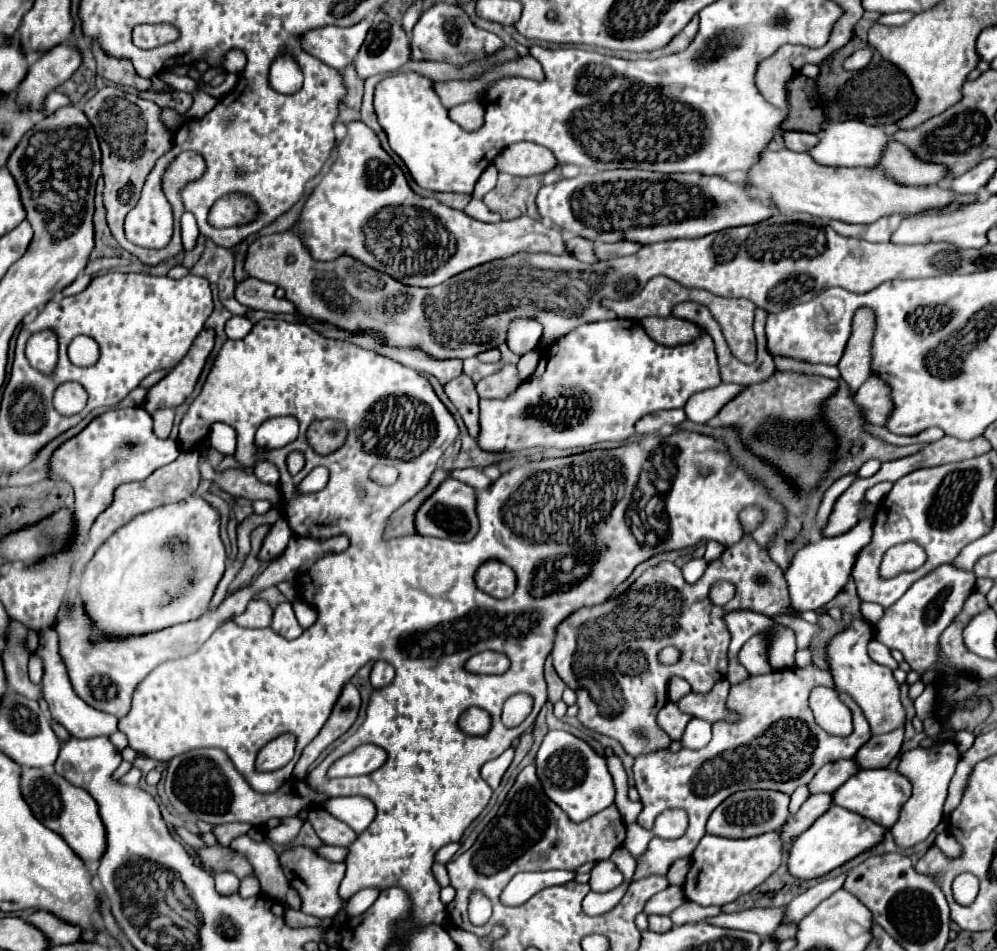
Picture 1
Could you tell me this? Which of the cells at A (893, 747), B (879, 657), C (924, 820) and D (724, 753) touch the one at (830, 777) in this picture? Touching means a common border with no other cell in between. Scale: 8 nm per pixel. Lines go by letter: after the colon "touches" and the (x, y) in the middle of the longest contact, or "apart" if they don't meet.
A: touches (857, 763)
B: apart
C: apart
D: touches (826, 764)

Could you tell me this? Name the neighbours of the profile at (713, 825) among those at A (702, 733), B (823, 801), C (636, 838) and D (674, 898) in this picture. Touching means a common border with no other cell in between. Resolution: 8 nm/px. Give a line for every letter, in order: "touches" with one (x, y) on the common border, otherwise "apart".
A: apart
B: touches (784, 824)
C: apart
D: apart

